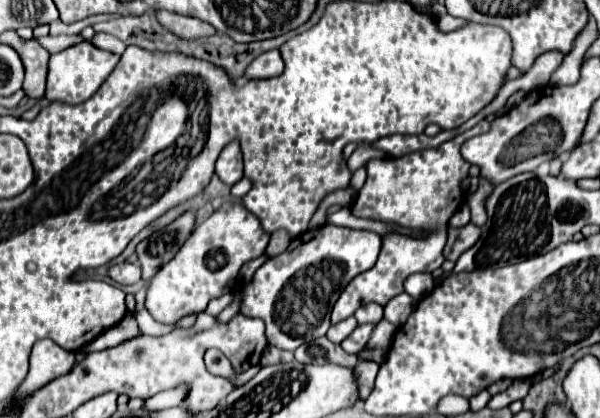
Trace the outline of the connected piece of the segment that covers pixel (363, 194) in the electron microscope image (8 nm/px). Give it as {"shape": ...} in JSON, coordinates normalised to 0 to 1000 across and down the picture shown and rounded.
{"shape":[[[807,285],[787,309],[760,323],[757,333],[737,342],[727,356],[707,356],[693,366],[680,366],[663,380],[620,380],[610,390],[613,428],[597,457],[593,476],[593,514],[640,529],[640,533],[660,533],[680,548],[697,548],[703,567],[688,569],[683,562],[650,557],[637,572],[637,605],[630,610],[630,624],[620,644],[593,658],[570,706],[563,711],[557,739],[553,739],[553,773],[563,773],[607,725],[630,725],[643,730],[657,706],[667,706],[673,696],[673,672],[680,658],[690,653],[720,653],[740,629],[737,596],[743,586],[743,553],[750,519],[763,505],[763,495],[773,486],[773,457],[770,433],[780,423],[783,390],[773,385],[767,371],[767,352],[777,333],[810,318],[817,309],[817,294]]]}

